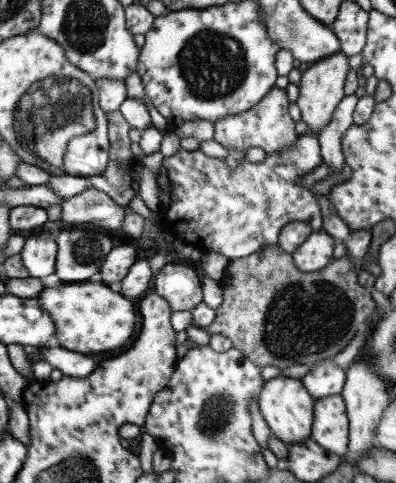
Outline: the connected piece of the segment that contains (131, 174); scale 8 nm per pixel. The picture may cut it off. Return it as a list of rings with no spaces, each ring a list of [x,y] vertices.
[[[121,110],[108,113],[108,133],[110,137],[110,161],[109,167],[99,175],[90,177],[93,187],[108,193],[119,205],[127,208],[129,200],[139,193],[141,185],[141,173],[143,173],[143,161],[141,156],[133,155],[131,151],[131,139],[129,131],[132,125],[125,119]]]

